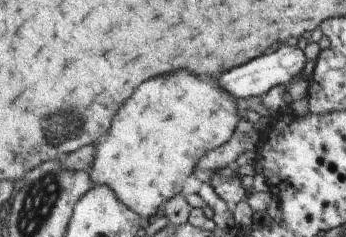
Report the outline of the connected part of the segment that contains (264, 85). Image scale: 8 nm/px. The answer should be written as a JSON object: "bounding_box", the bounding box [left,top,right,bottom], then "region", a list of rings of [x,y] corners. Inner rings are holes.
{"bounding_box":[218,46,308,98],"region":[[[282,46],[276,52],[270,52],[266,56],[260,56],[256,60],[250,60],[244,66],[238,66],[238,68],[232,68],[232,70],[224,72],[218,78],[218,84],[220,84],[222,90],[226,90],[228,94],[232,94],[234,98],[249,98],[250,96],[263,95],[269,90],[272,90],[274,86],[284,86],[290,83],[290,80],[294,76],[302,74],[306,62],[308,60],[306,60],[304,50],[300,50],[300,48],[294,50],[292,46]]]}

